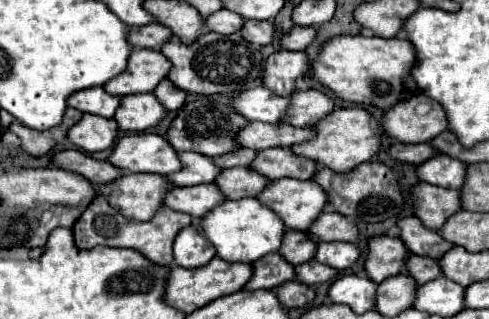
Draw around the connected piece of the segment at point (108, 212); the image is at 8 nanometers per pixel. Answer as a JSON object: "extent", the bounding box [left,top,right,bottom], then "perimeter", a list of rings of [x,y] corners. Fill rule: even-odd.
{"extent":[72,198,192,266],"perimeter":[[[94,198],[94,202],[84,210],[84,214],[76,220],[76,224],[72,226],[72,234],[74,234],[74,242],[78,248],[82,250],[92,250],[94,246],[112,246],[112,248],[132,248],[136,252],[140,252],[142,256],[150,258],[150,262],[158,264],[158,266],[170,266],[172,264],[172,244],[176,234],[192,224],[192,216],[190,214],[182,214],[182,212],[174,212],[170,208],[162,208],[158,210],[158,214],[154,214],[152,220],[148,222],[136,222],[136,220],[128,220],[124,218],[120,212],[116,212],[104,198]]]}

